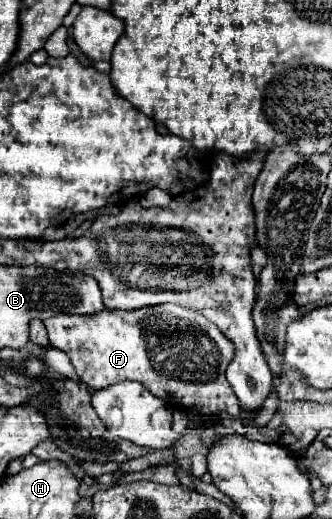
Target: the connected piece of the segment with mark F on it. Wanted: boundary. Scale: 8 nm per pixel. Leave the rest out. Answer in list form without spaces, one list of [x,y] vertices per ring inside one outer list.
[[[161,304],[151,308],[141,308],[135,312],[99,312],[91,316],[77,316],[77,314],[61,314],[43,320],[47,334],[49,334],[49,346],[63,350],[77,376],[89,384],[93,390],[109,388],[115,382],[125,380],[137,380],[143,386],[149,386],[149,390],[163,398],[167,404],[173,404],[173,408],[181,410],[193,410],[199,416],[205,418],[217,418],[217,412],[225,412],[231,418],[239,416],[239,400],[233,394],[231,386],[227,384],[225,370],[227,364],[233,360],[235,348],[231,340],[219,332],[215,324],[211,324],[203,314],[177,306],[177,304]]]

